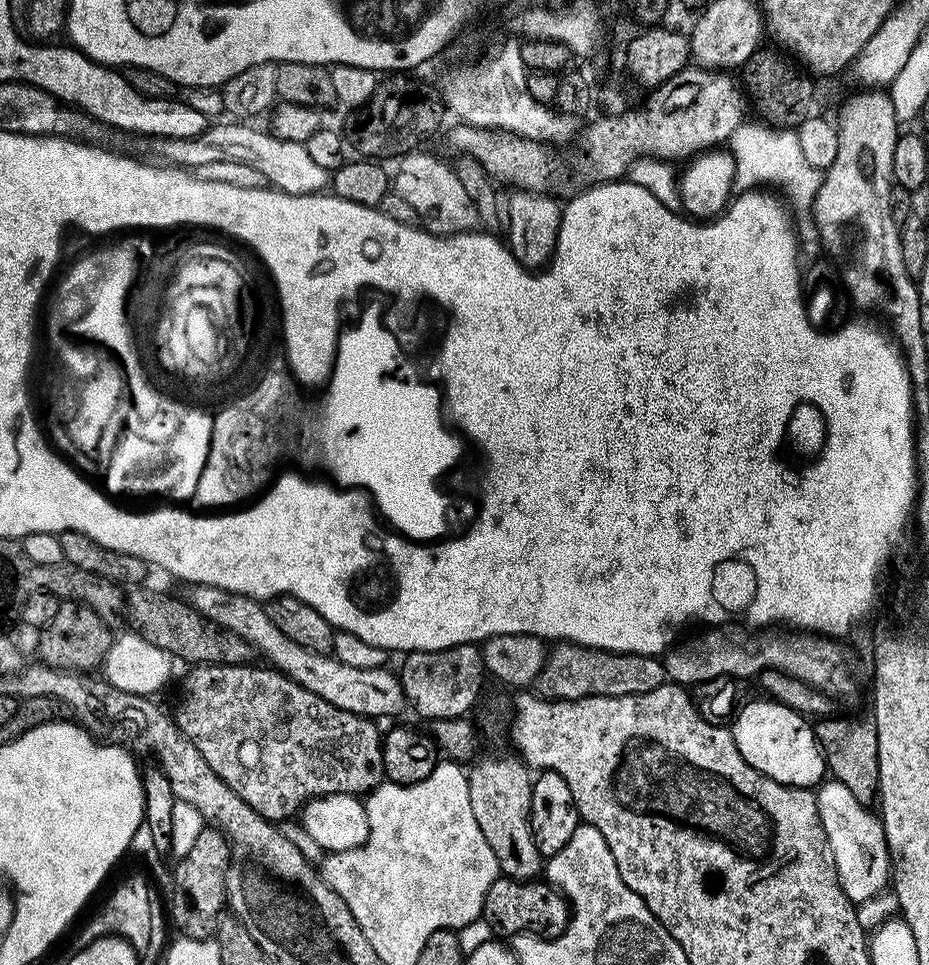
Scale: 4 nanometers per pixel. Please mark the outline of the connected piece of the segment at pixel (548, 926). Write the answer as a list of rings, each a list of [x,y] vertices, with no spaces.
[[[501,875],[494,886],[486,890],[483,923],[488,923],[498,935],[505,938],[527,934],[552,940],[564,933],[569,919],[570,905],[567,896],[543,879],[514,880],[510,876]]]

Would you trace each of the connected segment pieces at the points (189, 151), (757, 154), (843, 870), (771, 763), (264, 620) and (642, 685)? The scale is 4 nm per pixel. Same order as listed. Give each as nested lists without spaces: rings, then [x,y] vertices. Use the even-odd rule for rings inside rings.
[[[220,122],[209,123],[208,129],[194,138],[157,139],[157,154],[166,159],[163,161],[185,170],[198,170],[206,162],[242,162],[253,170],[259,170],[271,187],[295,196],[320,194],[329,187],[330,174],[310,158],[310,150],[306,150],[304,144],[288,142],[265,129],[263,132],[260,128],[251,128],[248,122],[216,123]]]
[[[746,120],[734,130],[726,142],[726,148],[735,162],[733,193],[740,195],[759,186],[776,186],[782,189],[783,191],[778,190],[785,196],[792,213],[801,263],[808,266],[817,263],[817,259],[823,257],[824,251],[817,224],[813,220],[813,202],[824,181],[824,172],[806,162],[797,131],[778,128],[761,120]]]
[[[831,778],[825,779],[815,789],[814,795],[820,821],[830,842],[830,854],[834,854],[838,882],[846,898],[859,905],[885,891],[892,875],[892,859],[879,815],[869,805],[858,802],[842,782]]]
[[[775,698],[763,699],[741,703],[731,721],[730,731],[742,758],[774,782],[791,788],[815,789],[826,776],[824,752],[816,741],[815,727],[806,719],[805,713],[796,711],[789,704],[782,704]]]
[[[205,584],[195,585],[191,591],[192,607],[197,608],[206,619],[219,628],[234,630],[234,634],[246,638],[246,642],[250,642],[250,646],[261,657],[265,656],[268,659],[265,661],[277,672],[298,682],[298,686],[310,690],[310,694],[318,694],[318,698],[322,698],[330,706],[338,706],[338,710],[350,710],[350,714],[369,718],[396,716],[400,711],[405,711],[404,691],[395,671],[388,672],[387,667],[363,668],[357,664],[347,664],[327,651],[298,646],[298,642],[286,638],[286,634],[282,634],[282,630],[278,630],[278,626],[270,622],[261,601]]]
[[[560,642],[549,651],[548,661],[534,688],[546,700],[577,700],[591,696],[646,694],[664,683],[664,665],[655,656],[603,652],[597,648]]]

